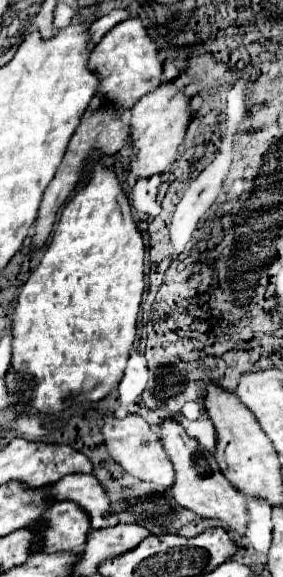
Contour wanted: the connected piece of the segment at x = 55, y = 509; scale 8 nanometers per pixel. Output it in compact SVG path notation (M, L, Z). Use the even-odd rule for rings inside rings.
M71 500L53 504L39 520L31 522L31 526L37 524L45 526L45 534L41 538L43 552L83 550L81 546L85 546L87 534L91 530L87 512Z

